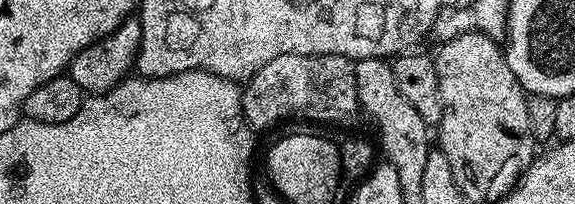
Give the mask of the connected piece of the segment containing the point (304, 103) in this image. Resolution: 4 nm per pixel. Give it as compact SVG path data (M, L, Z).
M281 54L255 71L242 93L243 117L255 130L278 120L343 120L360 111L355 66L345 56Z

